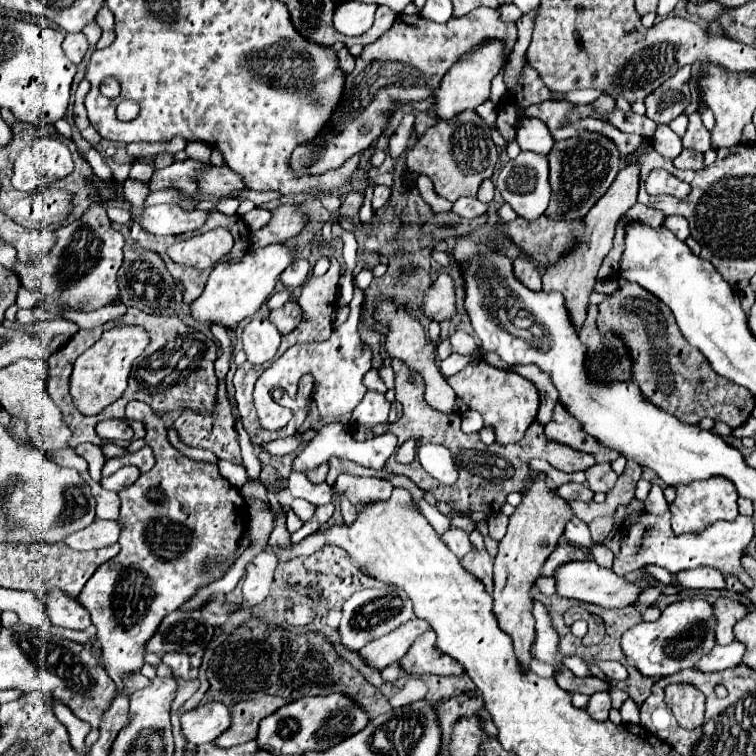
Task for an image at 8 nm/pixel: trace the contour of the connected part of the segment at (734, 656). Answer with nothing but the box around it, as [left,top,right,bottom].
[694,641,744,673]

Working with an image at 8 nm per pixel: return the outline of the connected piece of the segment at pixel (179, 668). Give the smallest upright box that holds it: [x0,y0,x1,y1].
[162,651,190,679]

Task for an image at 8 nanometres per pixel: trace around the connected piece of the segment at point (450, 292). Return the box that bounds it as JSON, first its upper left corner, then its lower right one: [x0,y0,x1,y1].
[422,273,456,321]

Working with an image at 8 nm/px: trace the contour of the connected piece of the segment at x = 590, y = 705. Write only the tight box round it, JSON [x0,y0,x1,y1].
[582,693,610,721]

